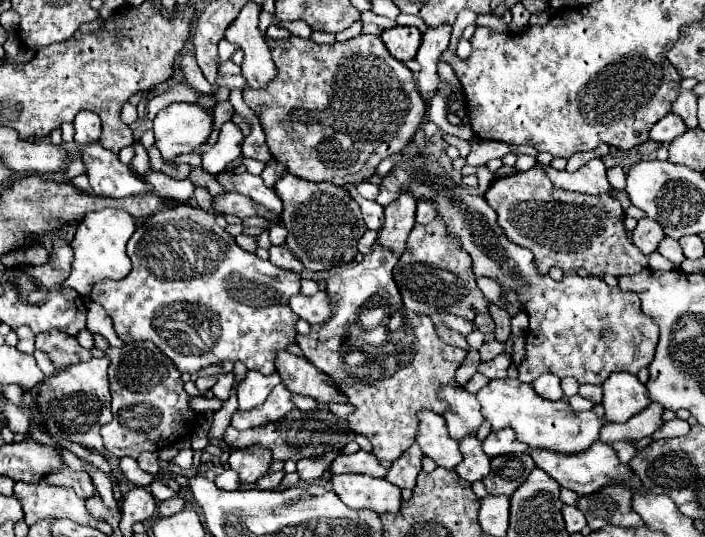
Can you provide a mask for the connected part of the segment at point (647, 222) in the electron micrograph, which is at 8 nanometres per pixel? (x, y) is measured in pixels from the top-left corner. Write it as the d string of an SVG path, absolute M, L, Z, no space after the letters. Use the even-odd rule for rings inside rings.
M650 218L638 220L638 226L636 226L634 232L632 232L632 242L634 242L646 256L652 254L652 252L658 248L658 244L660 244L662 238L664 238L664 232L662 232L660 224L658 224L656 220L650 220Z

